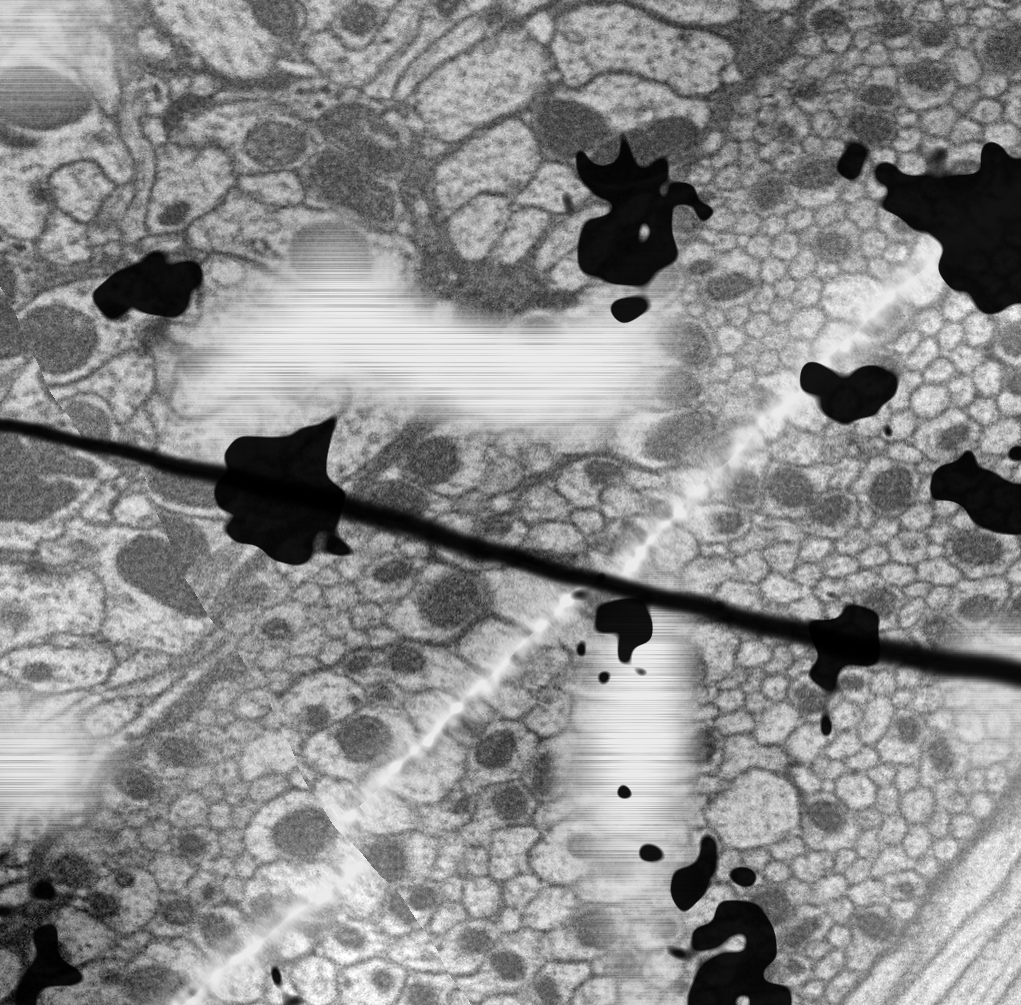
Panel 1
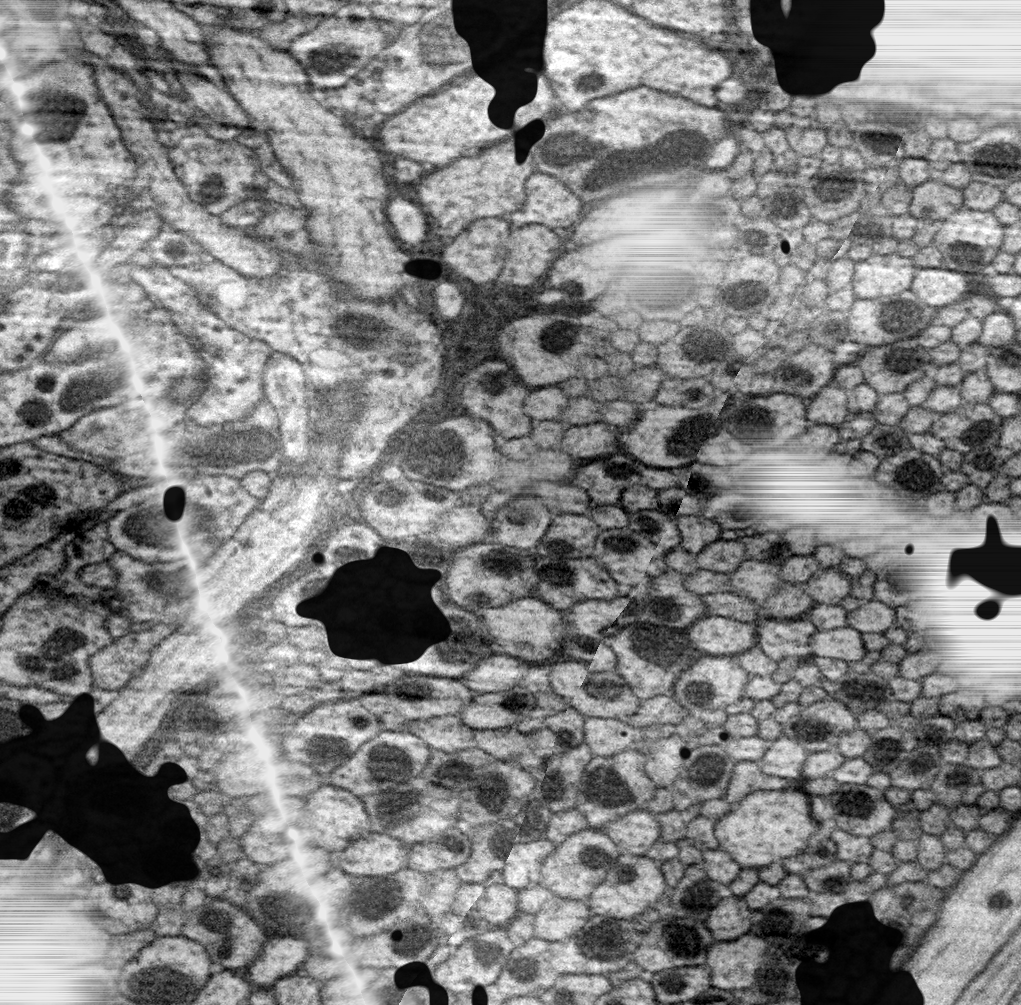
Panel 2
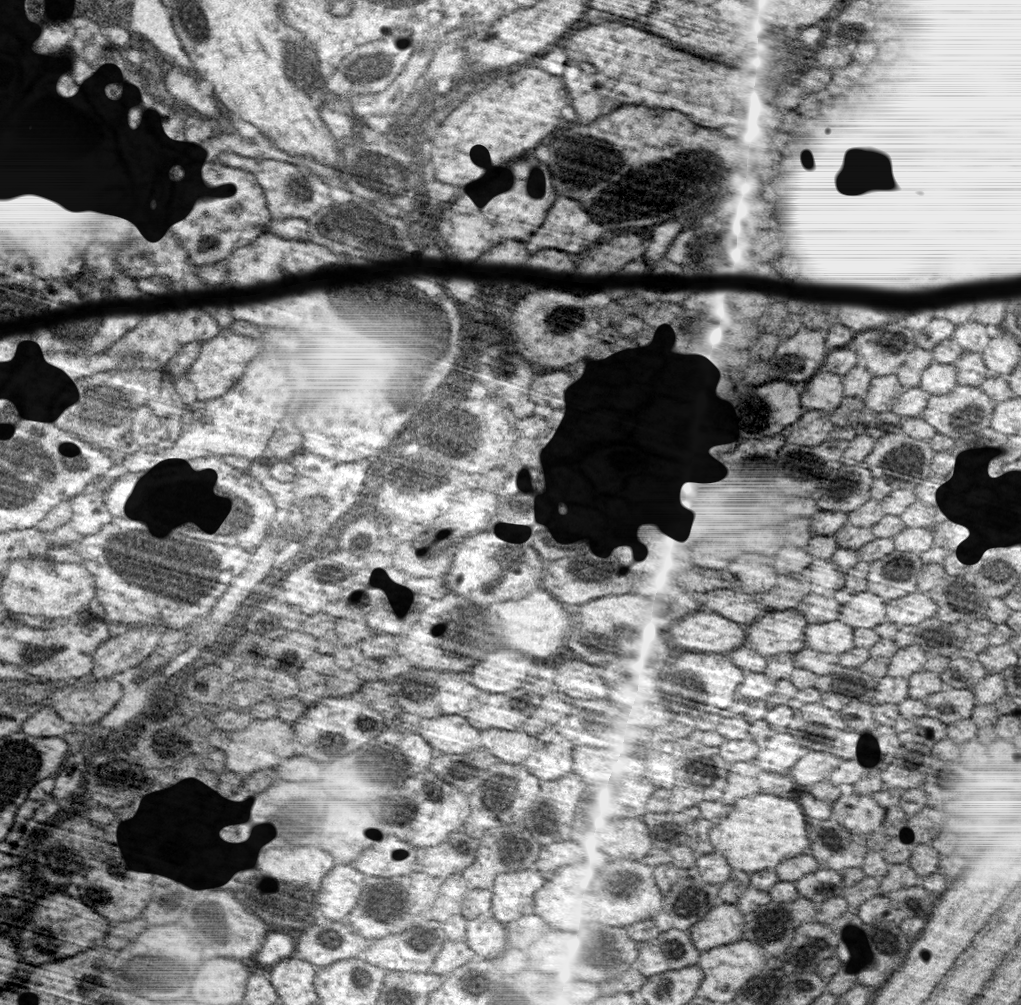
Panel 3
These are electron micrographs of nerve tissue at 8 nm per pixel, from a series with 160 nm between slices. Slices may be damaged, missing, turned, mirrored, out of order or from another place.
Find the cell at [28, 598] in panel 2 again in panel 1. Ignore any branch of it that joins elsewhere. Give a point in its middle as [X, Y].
[49, 670]

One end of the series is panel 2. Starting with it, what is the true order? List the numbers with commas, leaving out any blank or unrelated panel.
2, 3, 1

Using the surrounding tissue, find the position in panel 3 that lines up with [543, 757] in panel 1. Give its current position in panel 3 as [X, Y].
[543, 802]

